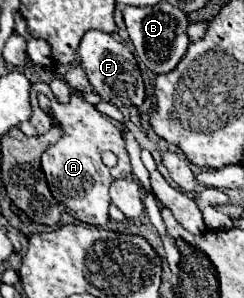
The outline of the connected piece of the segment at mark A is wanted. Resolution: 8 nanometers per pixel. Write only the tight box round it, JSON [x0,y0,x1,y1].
[19,82,131,226]

